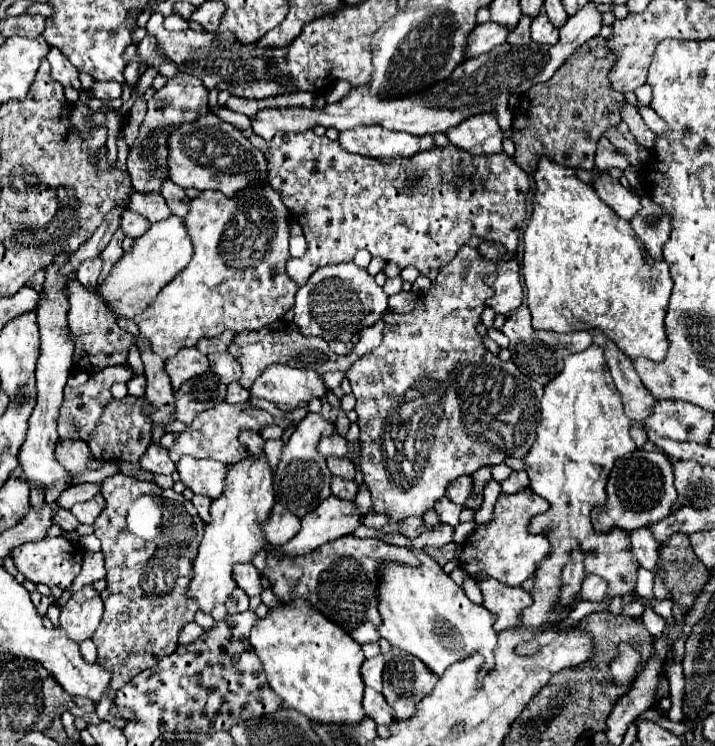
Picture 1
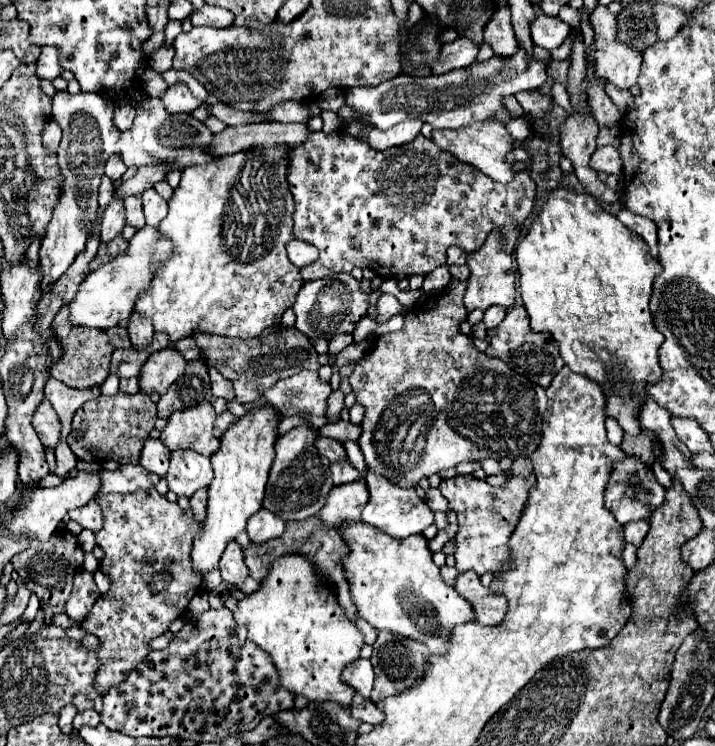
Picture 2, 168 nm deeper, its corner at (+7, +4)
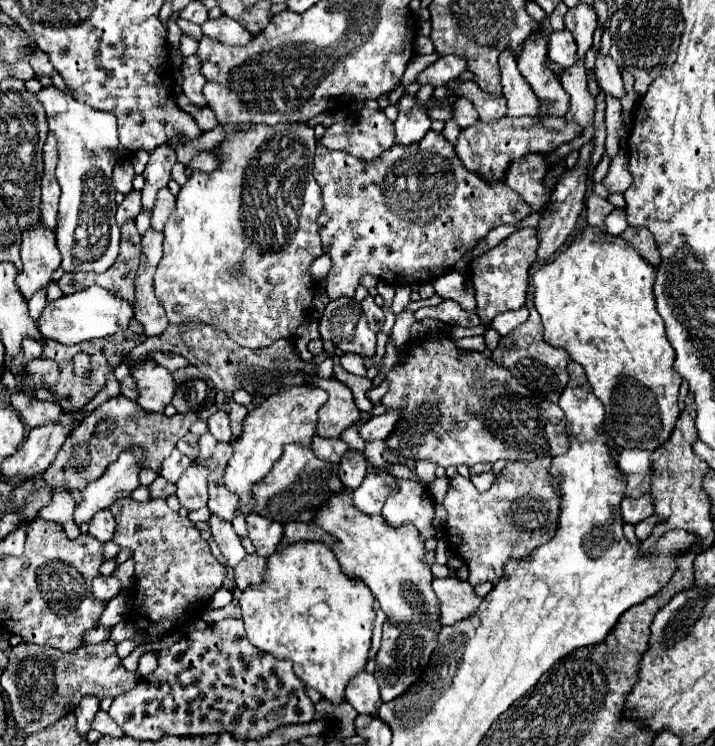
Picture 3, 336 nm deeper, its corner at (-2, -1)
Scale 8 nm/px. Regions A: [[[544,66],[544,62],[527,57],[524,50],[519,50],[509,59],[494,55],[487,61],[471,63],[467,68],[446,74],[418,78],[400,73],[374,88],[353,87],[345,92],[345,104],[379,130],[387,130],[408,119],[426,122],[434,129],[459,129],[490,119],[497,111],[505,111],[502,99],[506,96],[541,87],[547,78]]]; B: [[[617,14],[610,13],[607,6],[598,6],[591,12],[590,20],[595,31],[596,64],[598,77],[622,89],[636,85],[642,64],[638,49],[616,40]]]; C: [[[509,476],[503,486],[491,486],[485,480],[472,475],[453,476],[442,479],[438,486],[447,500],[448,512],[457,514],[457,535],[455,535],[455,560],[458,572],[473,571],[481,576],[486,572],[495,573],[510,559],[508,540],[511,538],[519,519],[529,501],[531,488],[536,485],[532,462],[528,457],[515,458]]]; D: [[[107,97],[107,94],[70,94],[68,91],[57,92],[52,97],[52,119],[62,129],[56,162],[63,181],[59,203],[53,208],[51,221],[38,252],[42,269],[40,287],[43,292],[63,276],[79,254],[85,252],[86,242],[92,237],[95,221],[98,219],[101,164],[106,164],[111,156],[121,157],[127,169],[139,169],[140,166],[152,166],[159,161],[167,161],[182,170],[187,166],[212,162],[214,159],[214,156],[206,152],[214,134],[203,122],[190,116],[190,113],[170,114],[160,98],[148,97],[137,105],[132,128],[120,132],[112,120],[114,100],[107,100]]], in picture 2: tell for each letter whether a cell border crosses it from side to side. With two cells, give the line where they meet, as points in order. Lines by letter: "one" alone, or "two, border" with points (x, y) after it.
A: one
B: one
C: one
D: one

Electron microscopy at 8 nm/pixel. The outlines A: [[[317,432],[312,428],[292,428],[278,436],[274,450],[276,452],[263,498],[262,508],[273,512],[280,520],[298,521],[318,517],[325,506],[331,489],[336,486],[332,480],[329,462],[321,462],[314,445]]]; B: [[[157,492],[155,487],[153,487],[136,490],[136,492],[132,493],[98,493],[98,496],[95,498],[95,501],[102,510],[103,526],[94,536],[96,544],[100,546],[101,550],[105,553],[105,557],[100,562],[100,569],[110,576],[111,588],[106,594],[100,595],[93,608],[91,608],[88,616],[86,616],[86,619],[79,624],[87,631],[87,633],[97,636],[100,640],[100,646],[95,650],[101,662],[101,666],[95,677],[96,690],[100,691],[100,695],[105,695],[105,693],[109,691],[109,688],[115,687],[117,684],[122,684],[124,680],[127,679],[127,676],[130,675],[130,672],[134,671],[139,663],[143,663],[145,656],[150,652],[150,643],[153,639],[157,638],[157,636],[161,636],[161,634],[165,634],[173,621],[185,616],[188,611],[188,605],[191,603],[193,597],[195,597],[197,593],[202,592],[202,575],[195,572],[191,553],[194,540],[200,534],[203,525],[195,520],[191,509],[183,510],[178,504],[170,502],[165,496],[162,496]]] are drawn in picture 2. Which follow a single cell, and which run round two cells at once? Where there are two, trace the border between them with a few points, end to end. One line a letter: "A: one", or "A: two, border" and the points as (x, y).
A: one
B: one

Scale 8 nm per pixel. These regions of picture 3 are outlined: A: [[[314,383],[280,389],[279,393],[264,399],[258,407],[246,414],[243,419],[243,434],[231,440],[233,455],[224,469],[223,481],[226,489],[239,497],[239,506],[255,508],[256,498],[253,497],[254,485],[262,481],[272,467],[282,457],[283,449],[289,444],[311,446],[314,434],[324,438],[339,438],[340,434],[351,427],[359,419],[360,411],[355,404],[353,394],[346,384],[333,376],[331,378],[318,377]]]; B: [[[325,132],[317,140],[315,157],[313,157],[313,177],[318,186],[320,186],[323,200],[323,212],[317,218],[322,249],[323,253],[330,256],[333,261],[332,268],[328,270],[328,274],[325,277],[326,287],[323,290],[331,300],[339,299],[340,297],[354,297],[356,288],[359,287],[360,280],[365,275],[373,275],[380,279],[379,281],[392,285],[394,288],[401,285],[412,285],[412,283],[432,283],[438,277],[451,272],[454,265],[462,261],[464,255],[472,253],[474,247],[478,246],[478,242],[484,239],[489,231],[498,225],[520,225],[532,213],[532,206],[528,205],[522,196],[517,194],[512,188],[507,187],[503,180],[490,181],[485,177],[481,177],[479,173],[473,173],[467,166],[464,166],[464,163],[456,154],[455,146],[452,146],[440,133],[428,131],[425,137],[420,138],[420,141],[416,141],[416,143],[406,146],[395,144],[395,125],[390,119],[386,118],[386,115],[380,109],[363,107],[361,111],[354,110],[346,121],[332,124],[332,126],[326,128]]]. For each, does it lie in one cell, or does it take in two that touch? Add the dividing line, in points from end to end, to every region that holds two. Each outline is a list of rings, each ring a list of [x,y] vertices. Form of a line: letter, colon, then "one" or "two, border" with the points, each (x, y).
A: two, border (308, 385), (321, 387), (327, 395), (326, 400), (316, 414), (315, 429), (317, 433)
B: two, border (317, 144), (321, 143), (332, 149), (343, 149), (367, 160), (376, 158), (395, 144)

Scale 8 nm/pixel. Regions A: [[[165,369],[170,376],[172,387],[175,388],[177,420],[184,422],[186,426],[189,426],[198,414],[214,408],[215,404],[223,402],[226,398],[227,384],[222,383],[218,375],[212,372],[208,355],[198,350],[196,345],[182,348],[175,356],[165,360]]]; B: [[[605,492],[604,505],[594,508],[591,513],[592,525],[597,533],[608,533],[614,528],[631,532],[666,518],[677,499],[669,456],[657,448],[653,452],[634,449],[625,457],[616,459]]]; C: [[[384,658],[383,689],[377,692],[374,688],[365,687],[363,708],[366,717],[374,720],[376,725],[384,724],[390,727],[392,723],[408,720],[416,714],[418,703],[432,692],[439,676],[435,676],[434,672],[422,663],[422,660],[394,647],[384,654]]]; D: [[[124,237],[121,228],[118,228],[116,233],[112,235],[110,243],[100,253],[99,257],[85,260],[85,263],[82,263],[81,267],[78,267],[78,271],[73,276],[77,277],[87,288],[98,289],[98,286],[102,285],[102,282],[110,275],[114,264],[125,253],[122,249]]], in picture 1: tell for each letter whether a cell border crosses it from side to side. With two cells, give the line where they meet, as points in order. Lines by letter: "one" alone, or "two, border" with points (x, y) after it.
A: two, border (209, 369), (190, 377), (175, 391)
B: one
C: two, border (381, 692), (385, 701), (394, 711), (397, 720)
D: two, border (99, 256), (101, 269), (96, 280), (98, 285)

